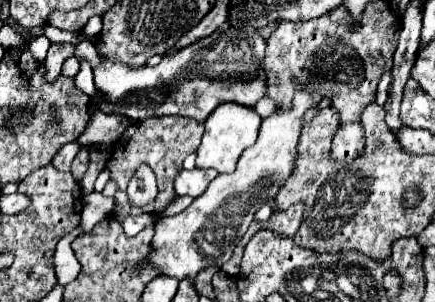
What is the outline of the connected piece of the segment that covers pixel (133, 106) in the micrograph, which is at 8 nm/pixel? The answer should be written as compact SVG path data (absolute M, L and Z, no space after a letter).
M233 27L219 29L209 37L165 55L157 67L145 65L131 69L127 65L107 63L99 59L91 41L83 39L75 45L75 57L79 62L87 59L91 63L97 91L105 97L105 103L93 99L95 107L105 113L133 117L135 121L143 121L153 115L181 115L205 121L207 115L225 101L253 107L265 95L263 53L265 39L255 29Z

